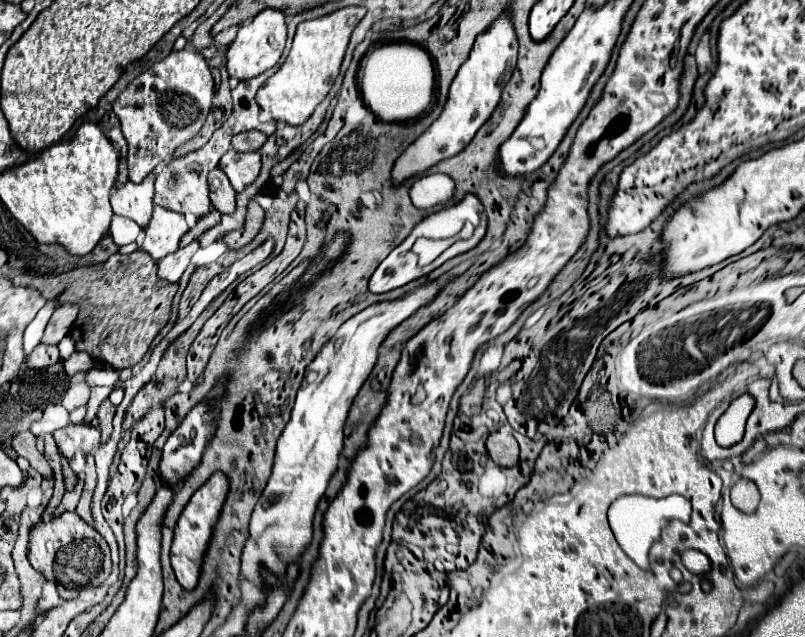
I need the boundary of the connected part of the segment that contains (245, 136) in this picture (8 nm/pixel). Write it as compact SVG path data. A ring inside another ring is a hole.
M249 130L249 132L241 132L241 134L233 136L233 148L239 152L261 150L265 140L267 140L267 134L259 132L259 130Z

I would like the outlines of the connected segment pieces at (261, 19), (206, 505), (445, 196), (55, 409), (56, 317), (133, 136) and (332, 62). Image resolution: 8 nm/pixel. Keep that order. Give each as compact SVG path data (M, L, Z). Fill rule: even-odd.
M265 8L255 18L247 20L245 24L239 26L239 34L227 50L227 72L229 72L229 76L239 78L239 80L251 80L251 78L263 74L265 70L273 68L283 54L285 40L287 40L285 16L273 8Z
M215 472L189 500L189 504L185 506L177 526L175 526L175 538L173 538L173 546L171 546L171 564L177 576L177 582L185 588L185 590L193 590L197 586L199 574L201 574L201 564L203 564L203 556L209 548L209 542L213 538L213 528L219 520L221 508L225 504L229 492L229 478L223 472Z
M429 174L411 186L411 200L417 208L433 208L445 204L455 194L455 182L447 174Z
M53 402L53 404L48 404L43 411L43 418L31 425L30 431L36 437L44 436L49 433L54 433L69 423L70 417L68 411L60 402Z
M61 304L55 308L47 328L45 328L45 334L41 338L43 344L57 344L63 336L67 336L73 320L77 316L77 308L73 308L73 304Z
M187 46L153 64L119 94L113 102L113 112L121 120L121 130L129 146L127 164L129 180L133 184L143 182L157 164L165 162L179 146L199 134L213 108L215 88L215 80L203 54Z
M349 6L349 8L335 10L327 16L301 22L297 26L297 32L293 38L293 48L291 48L287 60L257 92L259 106L263 110L271 112L273 120L287 122L291 126L299 126L309 120L313 110L329 94L329 90L339 74L351 32L361 22L365 12L367 10L363 6Z

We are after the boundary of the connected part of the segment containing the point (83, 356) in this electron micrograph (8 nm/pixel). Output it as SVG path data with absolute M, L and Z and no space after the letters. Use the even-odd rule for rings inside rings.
M73 352L67 360L63 360L63 368L67 376L73 376L77 372L87 372L93 368L93 360L87 352Z

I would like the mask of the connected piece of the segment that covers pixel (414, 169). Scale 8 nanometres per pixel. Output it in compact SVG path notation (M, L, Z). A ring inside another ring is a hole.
M501 12L491 22L491 26L475 38L469 58L461 64L451 84L449 98L441 116L395 160L393 174L391 174L395 186L403 184L407 178L415 174L427 172L431 166L435 166L441 160L457 156L473 140L477 130L489 120L489 116L493 114L495 106L501 100L501 92L509 82L517 64L517 50L519 44L517 44L513 20L507 12Z

